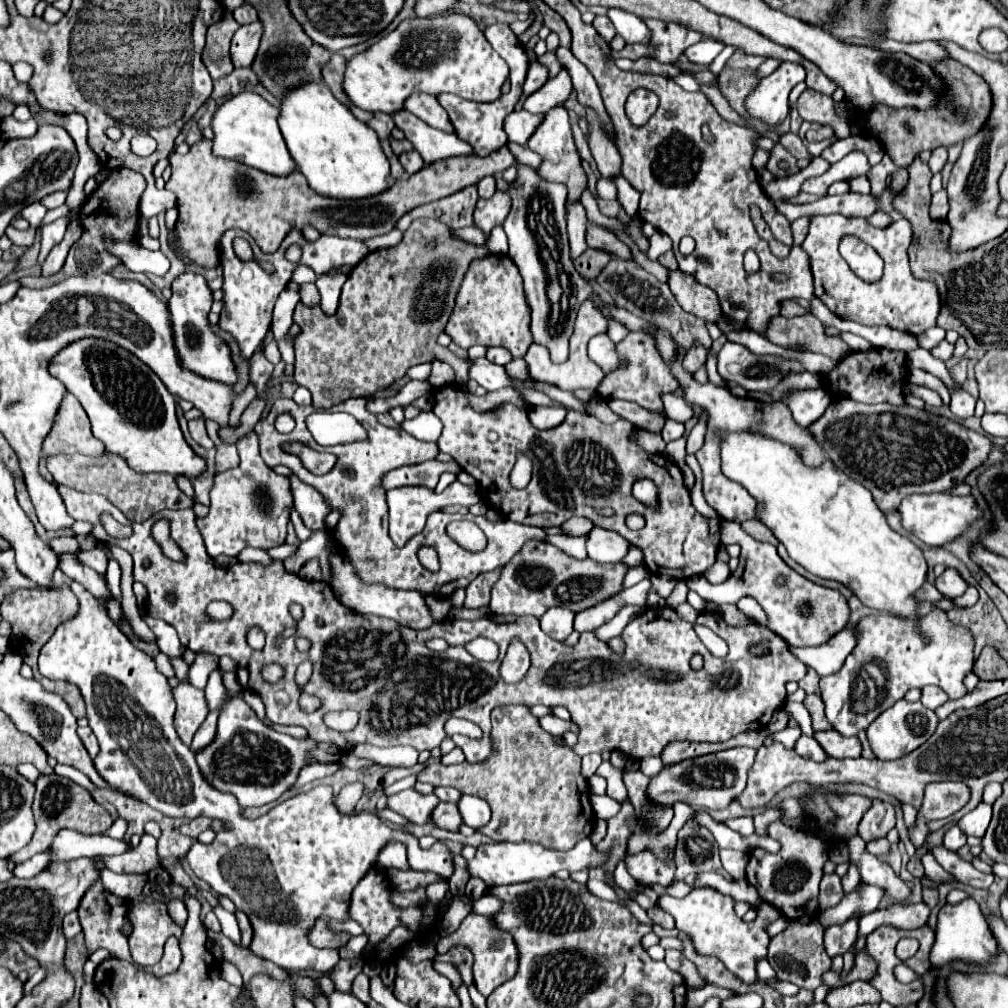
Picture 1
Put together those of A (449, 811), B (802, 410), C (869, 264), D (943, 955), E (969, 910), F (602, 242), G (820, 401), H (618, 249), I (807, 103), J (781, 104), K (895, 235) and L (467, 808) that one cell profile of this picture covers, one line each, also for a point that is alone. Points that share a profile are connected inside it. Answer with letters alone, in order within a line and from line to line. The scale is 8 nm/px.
A
B G
C
D E
F H
I
J
K
L

